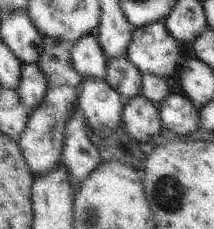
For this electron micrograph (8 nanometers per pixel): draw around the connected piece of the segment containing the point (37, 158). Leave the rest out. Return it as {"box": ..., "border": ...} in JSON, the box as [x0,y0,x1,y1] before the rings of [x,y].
{"box":[18,36,83,176],"border":[[[43,36],[43,52],[39,56],[38,65],[47,77],[47,92],[43,96],[43,102],[31,110],[27,124],[21,132],[21,140],[18,142],[23,158],[27,160],[35,176],[55,170],[57,164],[62,162],[65,128],[71,114],[78,108],[79,89],[83,79],[73,68],[71,58],[73,45],[71,41],[59,42],[53,40],[51,36]]]}

